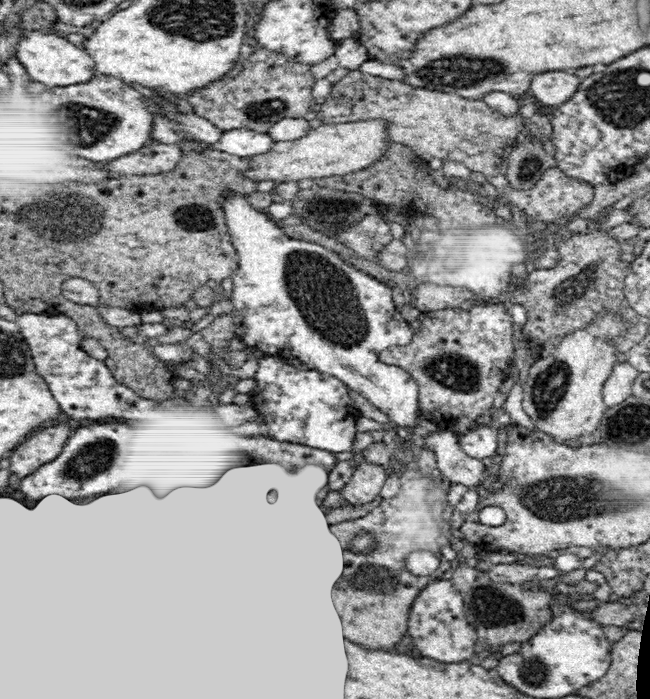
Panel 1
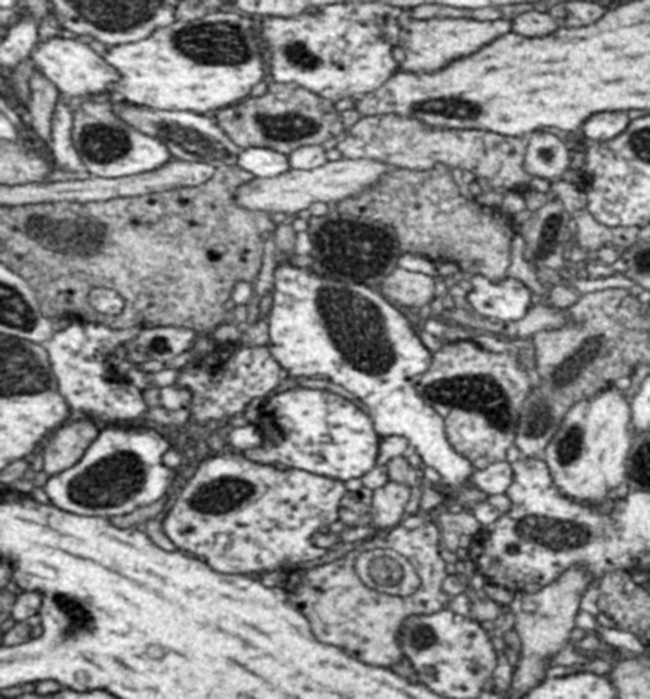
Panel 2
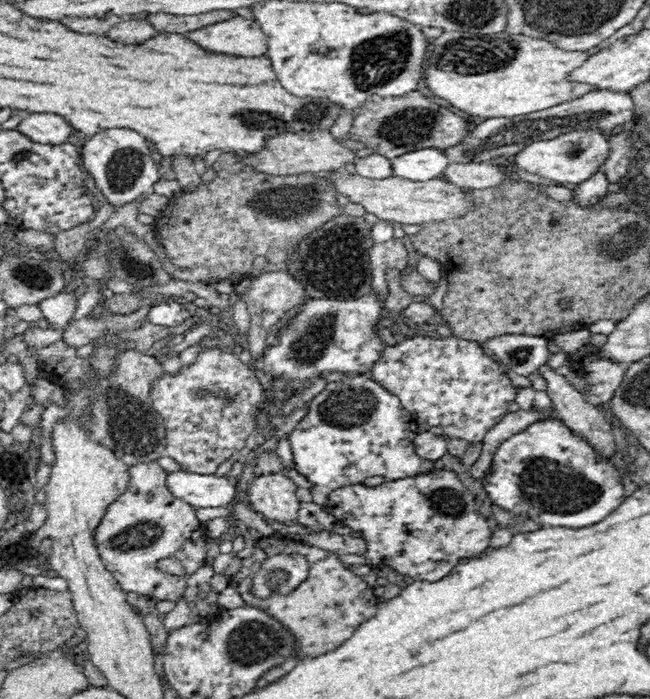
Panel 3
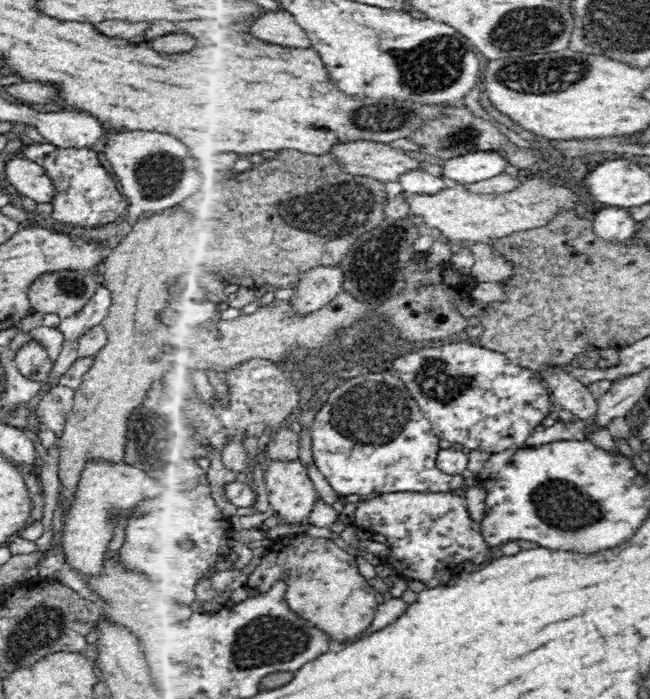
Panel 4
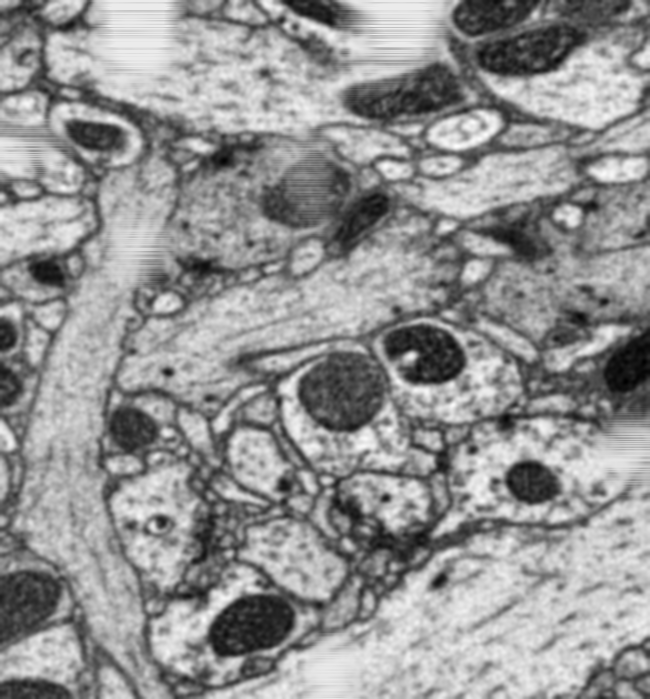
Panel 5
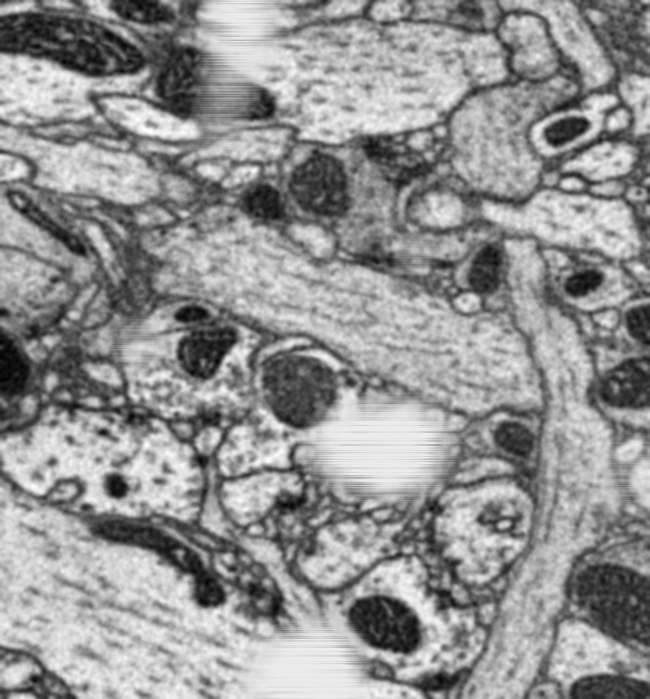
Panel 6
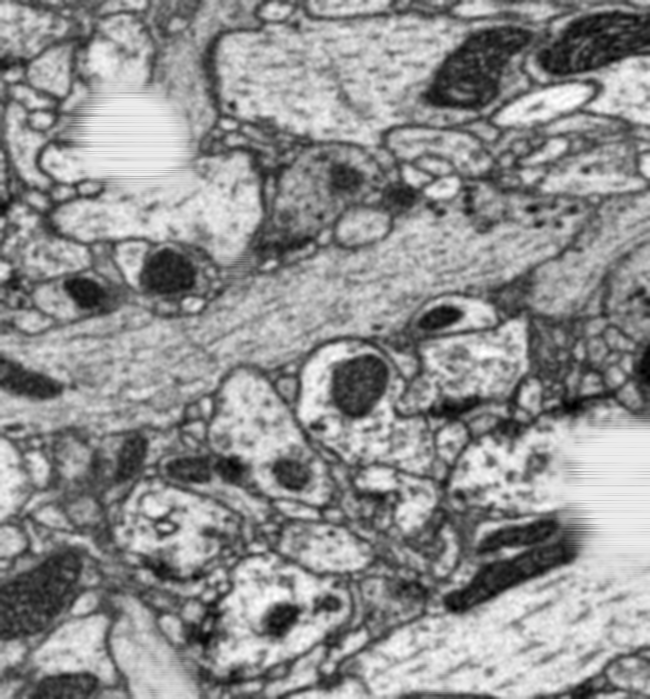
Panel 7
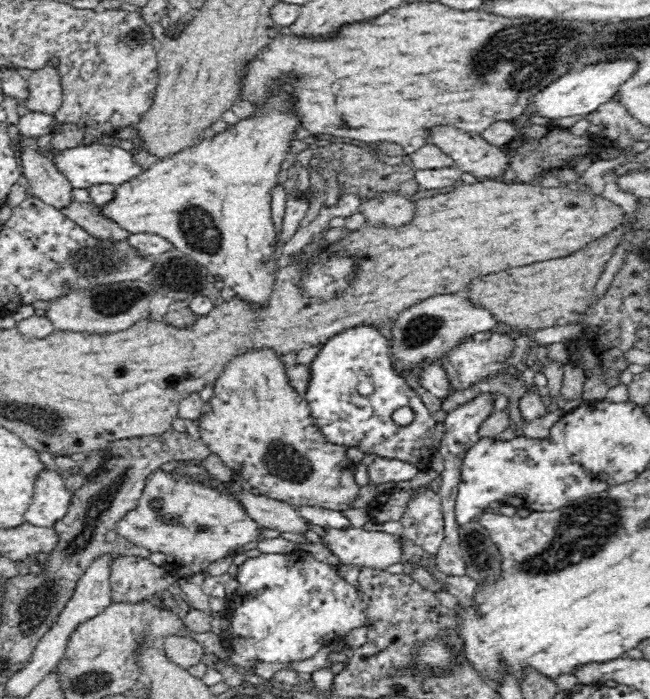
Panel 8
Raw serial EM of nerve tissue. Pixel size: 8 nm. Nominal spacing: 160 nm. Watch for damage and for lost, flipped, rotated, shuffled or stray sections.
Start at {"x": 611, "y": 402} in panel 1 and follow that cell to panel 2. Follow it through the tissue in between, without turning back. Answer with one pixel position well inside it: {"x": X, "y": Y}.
{"x": 648, "y": 400}

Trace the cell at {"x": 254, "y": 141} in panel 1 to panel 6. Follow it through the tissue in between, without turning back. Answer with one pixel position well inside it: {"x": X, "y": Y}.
{"x": 131, "y": 114}

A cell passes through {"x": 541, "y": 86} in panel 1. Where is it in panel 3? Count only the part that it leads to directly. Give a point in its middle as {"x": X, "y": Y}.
{"x": 46, "y": 129}

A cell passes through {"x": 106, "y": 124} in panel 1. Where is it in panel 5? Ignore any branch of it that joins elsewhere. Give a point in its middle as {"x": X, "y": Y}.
{"x": 624, "y": 169}

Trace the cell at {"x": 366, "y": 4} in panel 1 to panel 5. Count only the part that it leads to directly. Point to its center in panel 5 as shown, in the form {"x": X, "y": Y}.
{"x": 242, "y": 8}

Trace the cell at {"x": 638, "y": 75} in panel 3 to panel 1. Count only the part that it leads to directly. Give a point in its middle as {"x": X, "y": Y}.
{"x": 51, "y": 61}

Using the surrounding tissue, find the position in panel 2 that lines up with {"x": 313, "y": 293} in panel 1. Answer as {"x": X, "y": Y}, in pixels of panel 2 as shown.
{"x": 347, "y": 322}

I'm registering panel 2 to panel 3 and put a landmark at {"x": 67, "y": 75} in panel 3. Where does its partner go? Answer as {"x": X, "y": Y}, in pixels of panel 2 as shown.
{"x": 599, "y": 69}

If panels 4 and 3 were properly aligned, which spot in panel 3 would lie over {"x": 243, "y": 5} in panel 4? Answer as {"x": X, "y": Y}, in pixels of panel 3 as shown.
{"x": 198, "y": 8}

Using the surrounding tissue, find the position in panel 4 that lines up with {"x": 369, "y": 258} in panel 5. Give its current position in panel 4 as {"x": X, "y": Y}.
{"x": 409, "y": 276}

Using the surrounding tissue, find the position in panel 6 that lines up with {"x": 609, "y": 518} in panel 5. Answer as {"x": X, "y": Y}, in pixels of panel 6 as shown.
{"x": 40, "y": 518}

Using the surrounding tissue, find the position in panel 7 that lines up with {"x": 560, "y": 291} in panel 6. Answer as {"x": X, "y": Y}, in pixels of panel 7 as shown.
{"x": 89, "y": 291}

